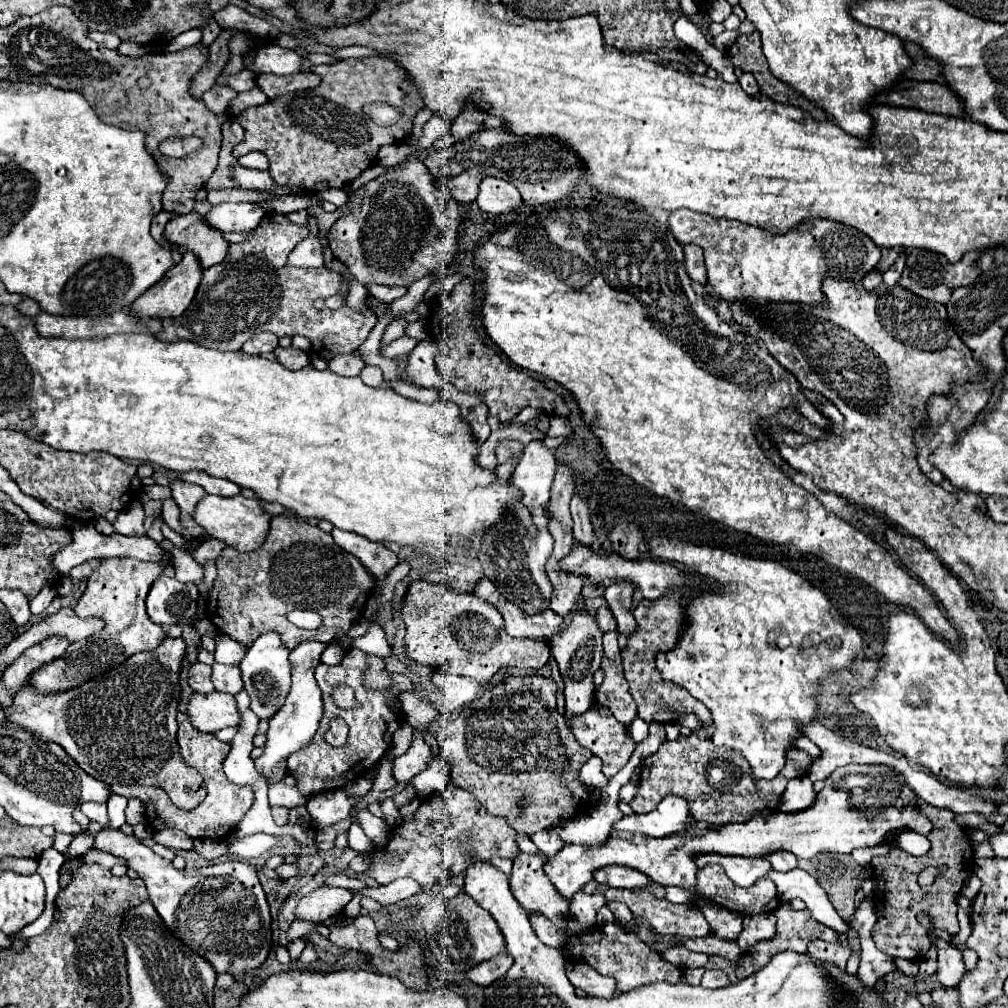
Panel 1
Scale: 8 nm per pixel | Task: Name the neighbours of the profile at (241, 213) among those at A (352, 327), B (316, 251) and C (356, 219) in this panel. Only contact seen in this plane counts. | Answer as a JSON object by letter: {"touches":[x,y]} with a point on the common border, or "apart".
{"A":{"touches":[260,221]},"B":"apart","C":"apart"}

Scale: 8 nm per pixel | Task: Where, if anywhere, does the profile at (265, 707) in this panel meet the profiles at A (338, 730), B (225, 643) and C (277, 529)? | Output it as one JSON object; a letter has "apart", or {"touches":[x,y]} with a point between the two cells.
{"A":"apart","B":{"touches":[244,656]},"C":{"touches":[277,635]}}

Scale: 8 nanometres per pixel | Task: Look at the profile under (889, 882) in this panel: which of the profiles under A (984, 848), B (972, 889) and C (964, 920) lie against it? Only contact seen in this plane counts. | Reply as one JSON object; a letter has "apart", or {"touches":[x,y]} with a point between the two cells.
{"A":{"touches":[973,851]},"B":{"touches":[963,884]},"C":{"touches":[957,921]}}

